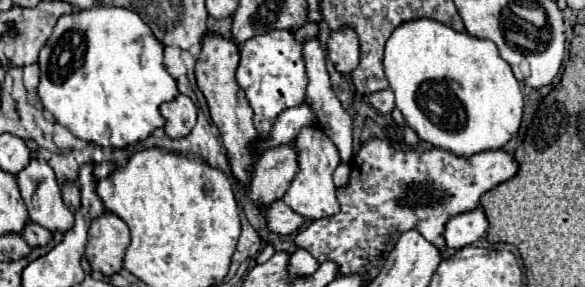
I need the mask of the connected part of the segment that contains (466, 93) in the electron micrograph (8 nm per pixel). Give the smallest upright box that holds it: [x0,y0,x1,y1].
[384,18,524,158]

